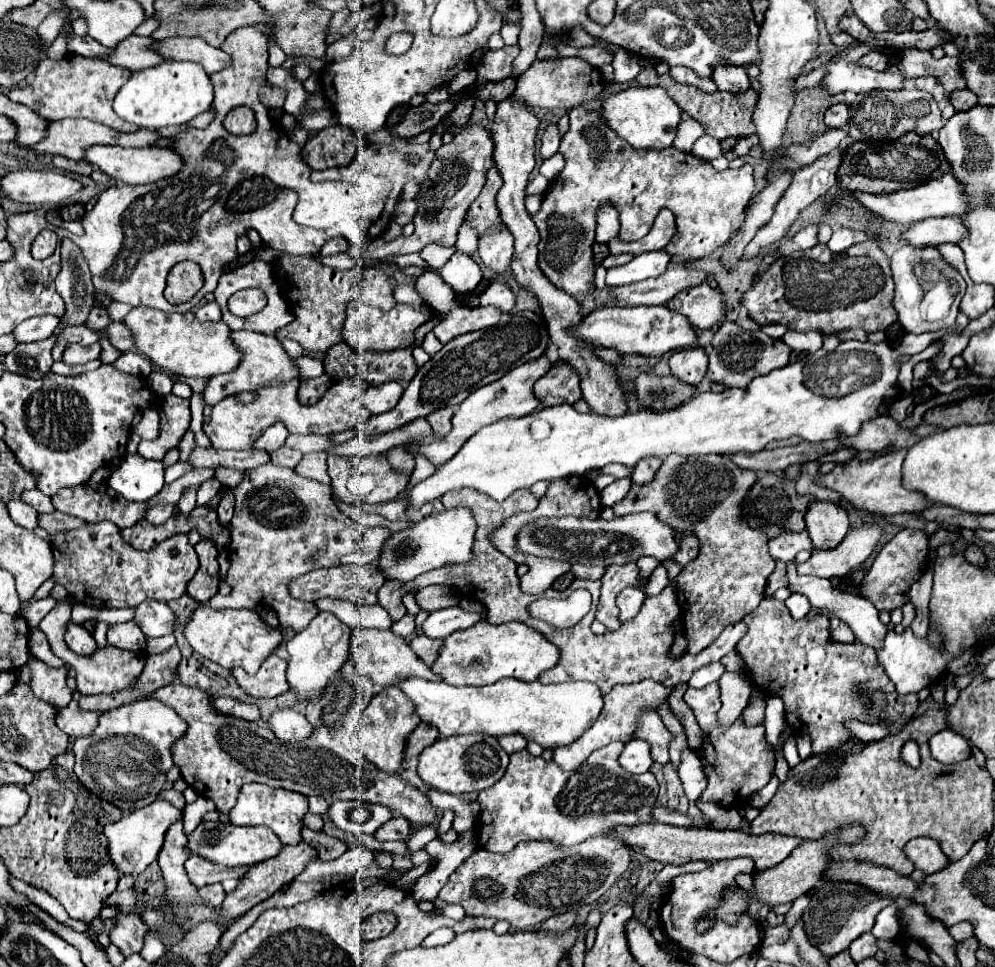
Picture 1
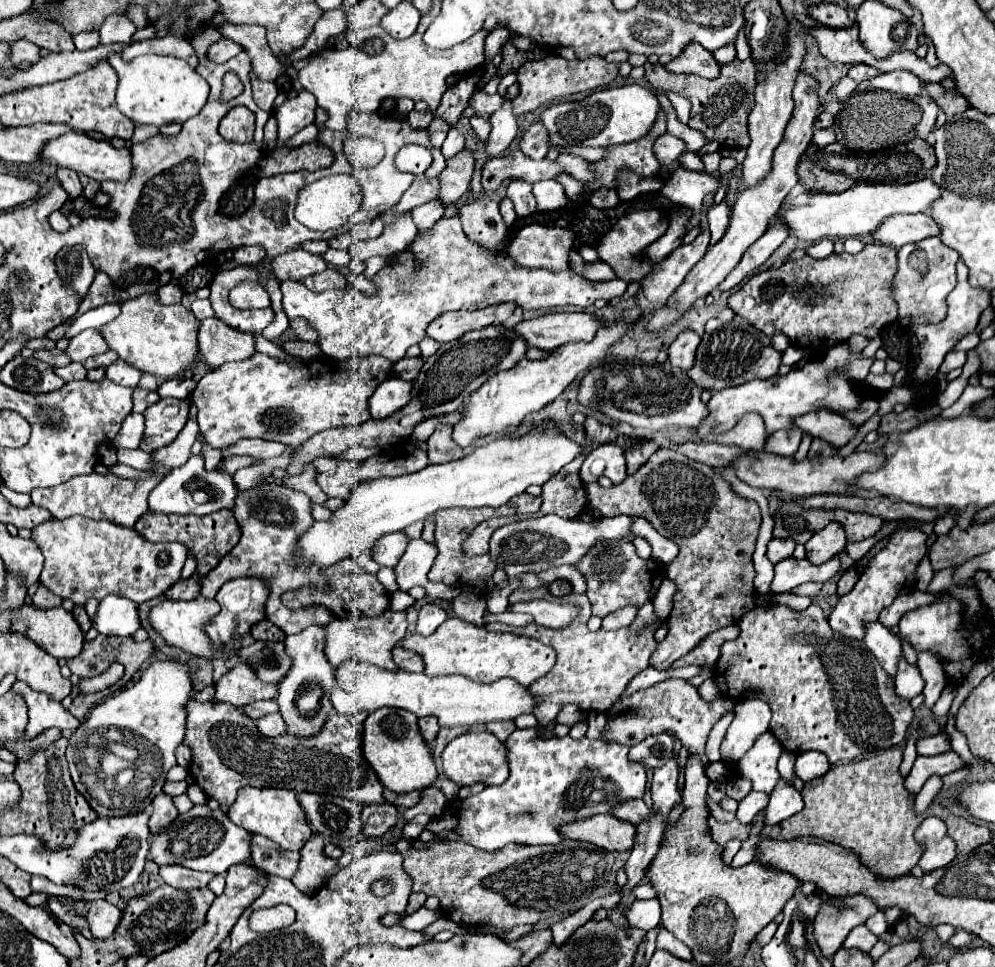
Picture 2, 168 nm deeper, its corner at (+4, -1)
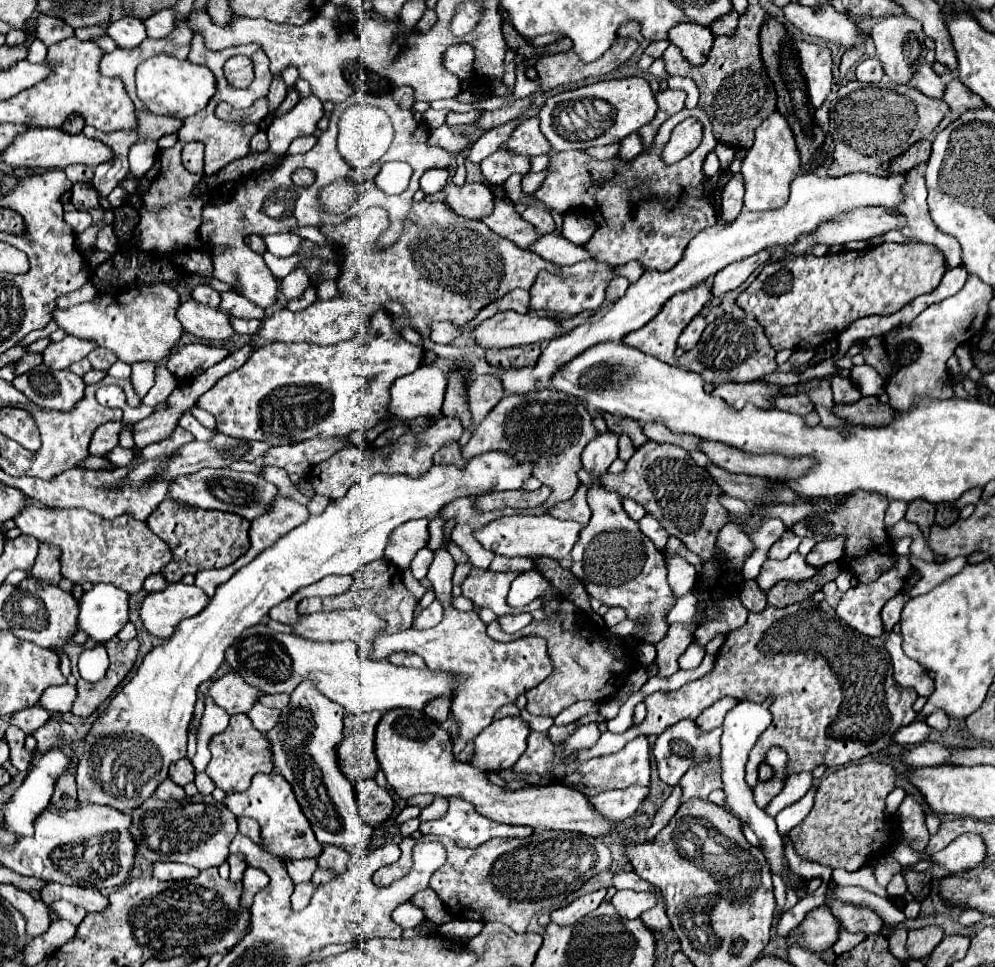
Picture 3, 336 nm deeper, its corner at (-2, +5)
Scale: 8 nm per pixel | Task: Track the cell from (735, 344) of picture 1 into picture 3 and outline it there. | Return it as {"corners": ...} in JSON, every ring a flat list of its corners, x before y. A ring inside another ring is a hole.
{"corners":[[723,315,711,321,705,327,699,343,679,357,679,365,703,375,705,383,713,385,727,381,739,381,739,383,759,381,777,369,775,349,769,345,765,329,757,323,753,315,741,315,741,317]]}

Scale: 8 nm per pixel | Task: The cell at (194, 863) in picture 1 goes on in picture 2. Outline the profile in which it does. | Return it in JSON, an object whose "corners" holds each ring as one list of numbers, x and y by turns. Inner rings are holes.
{"corners":[[167,865,159,869,159,875,163,877,163,881,175,889,199,889,199,887,207,887,207,883,211,881,211,873,199,873,199,871,191,871,179,865]]}

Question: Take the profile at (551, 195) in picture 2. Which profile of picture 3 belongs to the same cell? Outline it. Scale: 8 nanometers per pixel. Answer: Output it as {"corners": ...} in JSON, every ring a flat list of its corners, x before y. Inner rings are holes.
{"corners":[[695,107,683,109,669,117,661,125,651,151,641,153,631,163,623,163,617,157,609,161,595,161,583,150,557,153,549,147,547,139,539,131,539,117,525,119,511,133,503,147,523,155,550,156,548,175,535,195,557,213,565,213,567,209,579,205,589,207,595,213,593,217,599,227,587,243,587,249,591,255,595,255,597,261,609,265,627,265,629,261,639,261,645,271,669,271,683,259,689,241,703,229,717,223,713,205,709,201,697,201,705,183,703,161,715,145,717,141,711,133,711,121,699,107],[687,117,695,117,703,125,703,143,679,163,665,165,659,153,669,141,673,127],[649,199,655,199,655,203,649,203],[631,203,639,203,639,207,629,207]]}

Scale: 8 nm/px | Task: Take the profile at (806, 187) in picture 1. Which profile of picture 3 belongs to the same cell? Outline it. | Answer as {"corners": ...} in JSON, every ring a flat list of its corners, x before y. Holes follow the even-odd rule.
{"corners":[[763,249,747,259,741,259,741,261,735,261,731,265,727,265,725,269,721,269,717,275,715,275,715,281,713,281,713,295,723,295,727,291,733,291,737,289,743,281,747,281,747,277,759,267,763,265,765,261,769,261,771,257,771,251,769,249]]}

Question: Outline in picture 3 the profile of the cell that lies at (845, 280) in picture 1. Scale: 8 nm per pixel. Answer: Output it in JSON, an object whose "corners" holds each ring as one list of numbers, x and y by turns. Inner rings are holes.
{"corners":[[883,243,869,245,861,251,839,251,839,255,815,257,811,253,769,263,761,269,759,277,737,297,737,305,747,313,753,313,755,319,765,327,767,339,775,351,781,349,815,349,825,341,841,335,853,321,869,315,891,315,911,303,923,293,931,293,943,277,943,255,933,247,921,243],[755,295,759,301,755,307,749,305,749,297]]}

